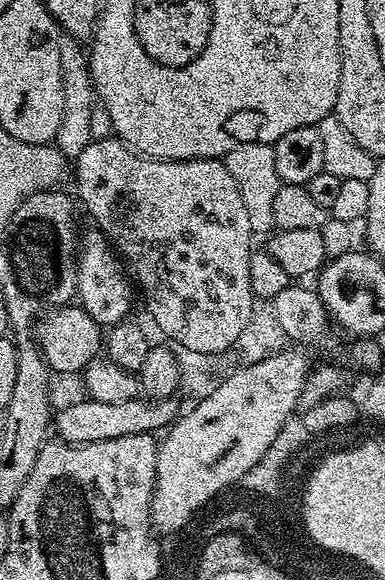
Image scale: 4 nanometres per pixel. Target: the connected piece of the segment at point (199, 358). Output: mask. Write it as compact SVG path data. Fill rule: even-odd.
M255 298L251 305L251 317L247 321L246 327L242 329L241 334L233 345L230 353L206 353L194 354L186 348L177 348L177 361L179 363L179 381L181 390L186 391L193 400L199 401L210 395L215 389L218 378L227 374L231 367L229 359L235 356L242 364L247 367L256 362L264 361L275 352L276 346L280 347L285 344L286 338L282 327L271 313L271 304L265 298ZM276 345L276 346L274 346ZM211 377L216 377L211 379Z

